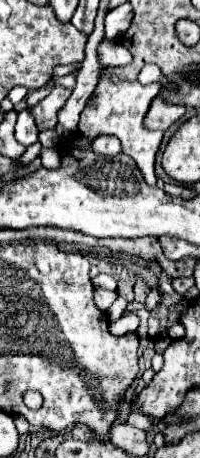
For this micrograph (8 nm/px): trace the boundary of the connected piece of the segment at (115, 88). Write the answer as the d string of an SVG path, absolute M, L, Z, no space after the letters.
M103 76L99 86L97 86L97 100L93 100L93 106L87 106L81 112L81 120L79 120L79 132L87 138L95 138L99 134L113 134L121 140L123 144L123 154L131 156L137 160L139 170L143 172L143 178L147 184L155 184L157 174L155 174L155 154L159 150L163 132L153 132L147 130L143 126L143 118L149 110L151 100L159 94L159 84L149 84L149 86L141 86L139 82L125 82L125 80L117 80L117 78L109 78Z

